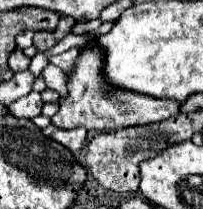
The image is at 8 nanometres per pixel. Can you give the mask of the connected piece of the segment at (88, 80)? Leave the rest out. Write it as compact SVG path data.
M81 50L81 58L77 58L77 70L67 76L67 96L59 98L59 112L51 118L51 122L57 128L79 128L85 126L87 130L97 132L109 132L119 130L127 126L143 126L151 122L161 122L165 118L171 118L173 114L179 114L179 102L167 100L167 98L149 98L145 94L133 94L133 90L109 90L105 82L101 82L101 50Z

